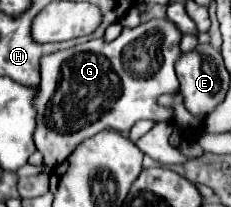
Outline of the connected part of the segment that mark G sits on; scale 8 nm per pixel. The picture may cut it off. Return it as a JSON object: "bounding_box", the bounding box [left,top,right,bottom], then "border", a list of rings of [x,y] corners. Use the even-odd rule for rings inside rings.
{"bounding_box":[35,19,181,169],"border":[[[151,19],[137,27],[123,27],[121,35],[113,41],[105,39],[91,39],[87,43],[75,45],[65,51],[55,51],[41,59],[41,83],[39,95],[35,101],[37,107],[37,131],[35,131],[35,145],[43,153],[43,161],[53,169],[63,163],[71,151],[83,143],[85,139],[93,137],[103,129],[115,131],[129,131],[139,119],[151,121],[171,121],[173,111],[171,107],[163,109],[155,103],[161,93],[175,95],[179,91],[179,81],[175,75],[175,63],[181,55],[181,31],[169,19]],[[111,69],[121,79],[121,95],[111,95]]]}

